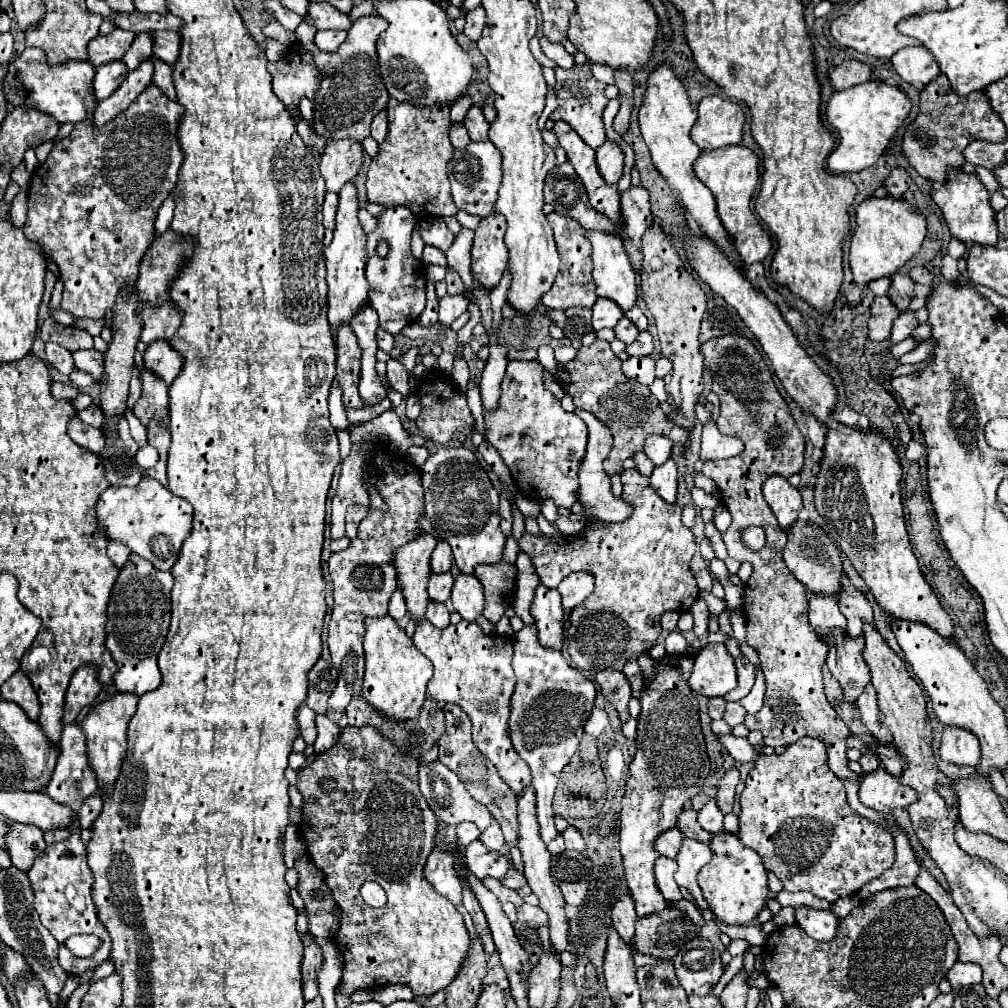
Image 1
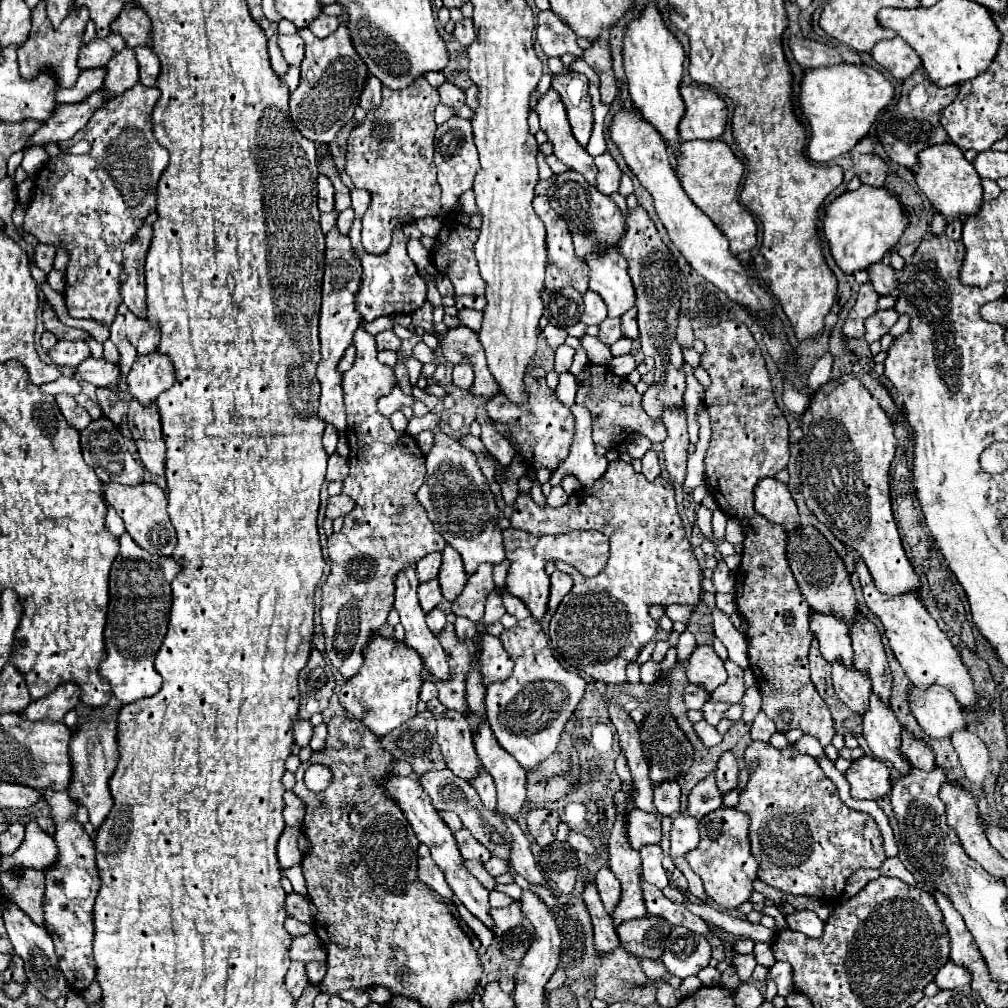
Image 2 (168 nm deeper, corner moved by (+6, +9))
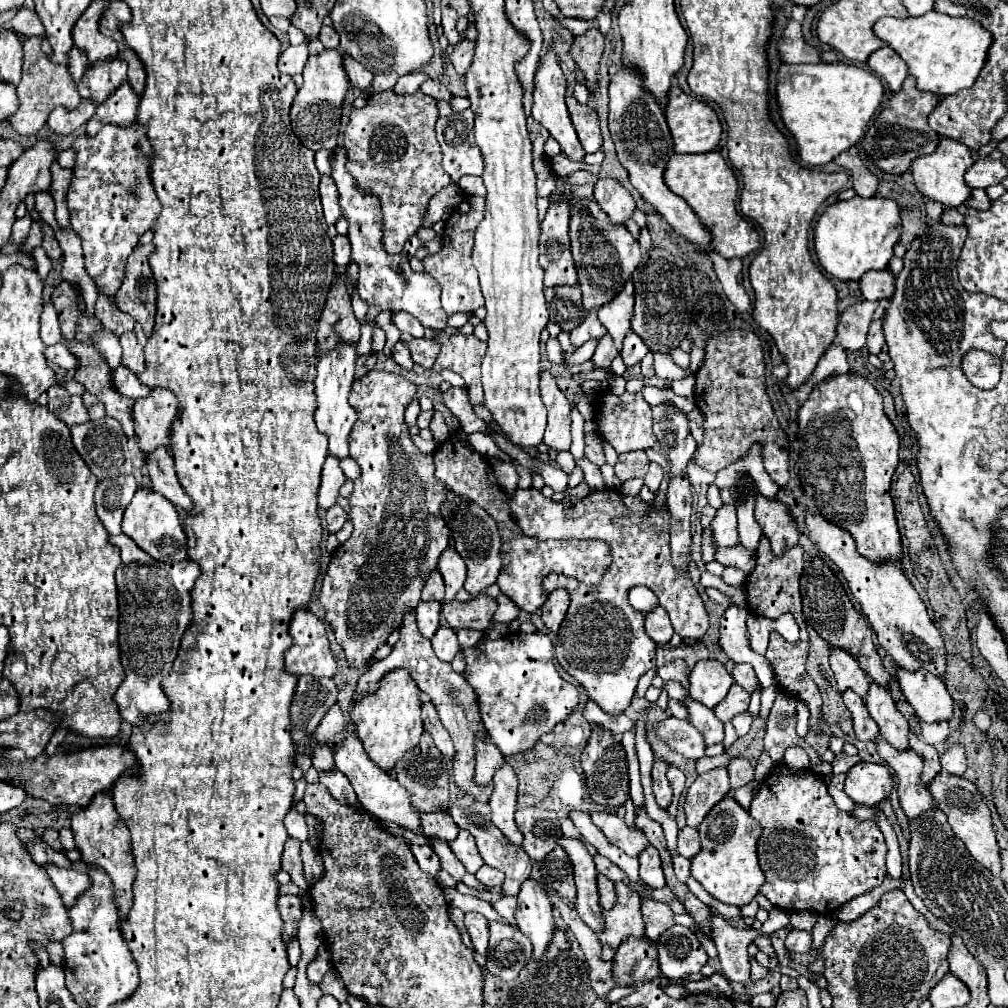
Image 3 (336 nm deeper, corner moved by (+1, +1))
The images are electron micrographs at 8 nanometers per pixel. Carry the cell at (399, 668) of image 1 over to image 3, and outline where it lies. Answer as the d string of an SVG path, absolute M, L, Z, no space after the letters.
M393 670L385 674L381 686L375 694L363 698L351 708L351 720L355 724L357 736L363 742L365 754L385 772L395 768L395 762L405 756L405 752L413 750L423 734L421 722L421 700L419 688L407 670Z

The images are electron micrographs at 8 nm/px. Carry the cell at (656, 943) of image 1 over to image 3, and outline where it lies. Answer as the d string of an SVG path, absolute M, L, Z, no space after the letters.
M627 938L613 956L613 978L617 986L643 984L659 978L657 946L645 938Z

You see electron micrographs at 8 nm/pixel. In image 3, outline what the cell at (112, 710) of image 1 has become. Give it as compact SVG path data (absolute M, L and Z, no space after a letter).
M97 794L85 810L81 810L77 816L71 818L71 830L75 836L77 850L81 852L81 860L87 866L101 868L105 874L111 876L111 882L115 888L113 902L119 912L119 922L123 922L123 918L127 918L127 914L129 914L129 906L133 902L131 884L135 878L133 858L129 858L129 830L125 830L125 828L127 826L119 820L109 794Z

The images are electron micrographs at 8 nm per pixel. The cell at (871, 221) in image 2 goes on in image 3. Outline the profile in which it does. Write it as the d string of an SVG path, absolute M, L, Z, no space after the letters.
M855 196L829 206L815 224L815 252L819 264L829 276L839 280L859 280L867 270L883 270L893 258L893 246L899 242L901 218L893 200Z

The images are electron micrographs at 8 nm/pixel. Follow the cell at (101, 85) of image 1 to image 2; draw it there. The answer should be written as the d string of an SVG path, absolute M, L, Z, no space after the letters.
M92 68L92 70L82 70L76 84L70 88L62 88L56 94L56 102L60 104L76 104L82 102L90 92L98 90L104 84L104 74L108 70L106 68Z

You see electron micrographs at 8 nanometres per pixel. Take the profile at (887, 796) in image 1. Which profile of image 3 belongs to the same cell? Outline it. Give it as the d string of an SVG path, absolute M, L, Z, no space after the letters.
M857 762L845 780L845 794L853 802L875 806L893 790L893 778L885 764Z

